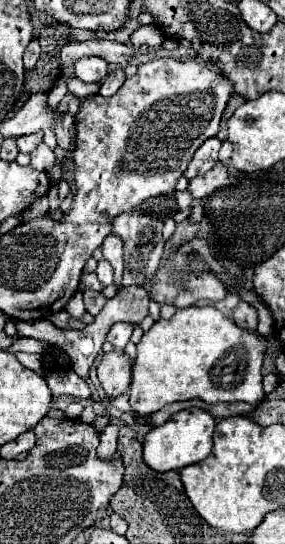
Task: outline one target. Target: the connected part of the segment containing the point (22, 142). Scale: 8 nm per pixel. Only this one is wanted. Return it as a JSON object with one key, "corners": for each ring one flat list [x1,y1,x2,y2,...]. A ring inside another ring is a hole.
{"corners":[[33,132,33,134,27,134,27,136,19,136,17,138,17,146,19,146,19,152,31,152,37,144,43,142,43,132]]}

